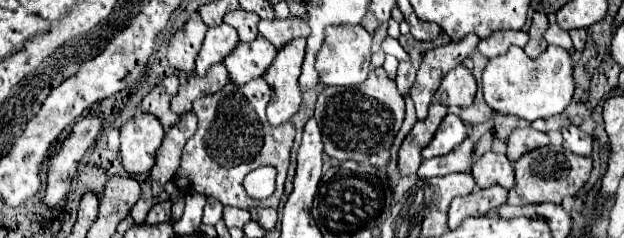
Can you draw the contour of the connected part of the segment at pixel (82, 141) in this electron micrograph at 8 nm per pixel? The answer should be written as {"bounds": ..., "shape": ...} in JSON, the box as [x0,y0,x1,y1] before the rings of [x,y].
{"bounds":[44,116,104,206],"shape":[[[86,116],[76,122],[72,134],[64,140],[62,148],[54,152],[50,158],[48,180],[46,180],[46,194],[44,202],[48,206],[56,206],[72,188],[72,180],[78,174],[78,166],[88,152],[88,148],[98,138],[104,126],[104,118],[100,116]]]}

